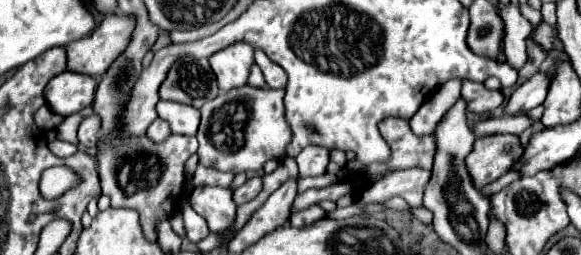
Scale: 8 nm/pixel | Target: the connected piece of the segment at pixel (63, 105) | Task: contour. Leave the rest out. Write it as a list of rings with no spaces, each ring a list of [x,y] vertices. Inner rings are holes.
[[[61,72],[45,86],[45,100],[51,112],[71,116],[93,104],[97,82],[85,74]]]

